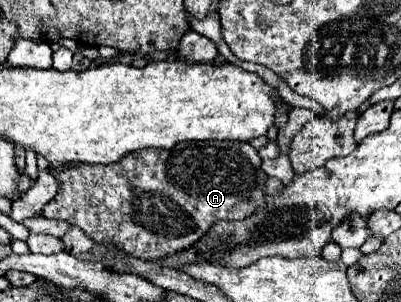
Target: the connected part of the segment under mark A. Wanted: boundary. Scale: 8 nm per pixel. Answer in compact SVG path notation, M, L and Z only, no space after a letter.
M182 141L172 149L140 149L116 165L76 165L52 171L58 181L56 197L44 205L46 219L64 219L96 243L114 243L126 253L150 261L194 245L218 221L244 219L264 205L266 179L262 159L250 143L240 141Z

